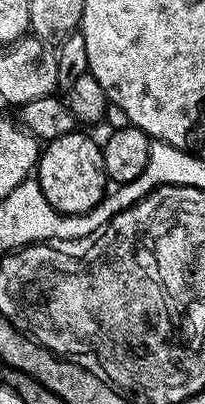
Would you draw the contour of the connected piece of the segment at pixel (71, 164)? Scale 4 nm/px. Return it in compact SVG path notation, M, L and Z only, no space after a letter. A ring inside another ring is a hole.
M75 129L64 137L49 140L41 148L36 168L36 178L44 197L56 210L65 215L88 213L107 194L108 180L99 140L89 139Z

